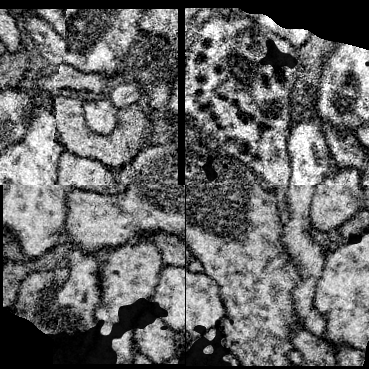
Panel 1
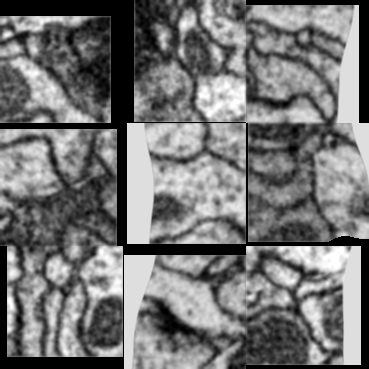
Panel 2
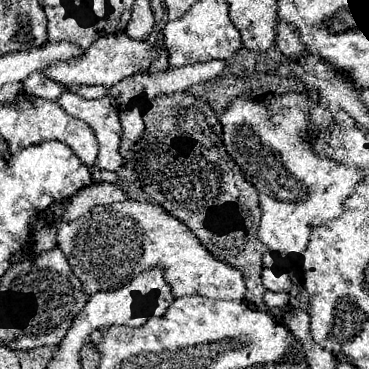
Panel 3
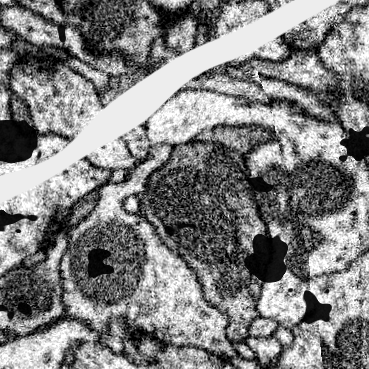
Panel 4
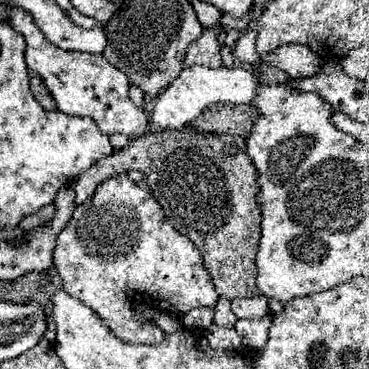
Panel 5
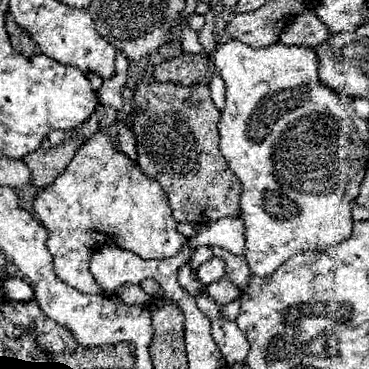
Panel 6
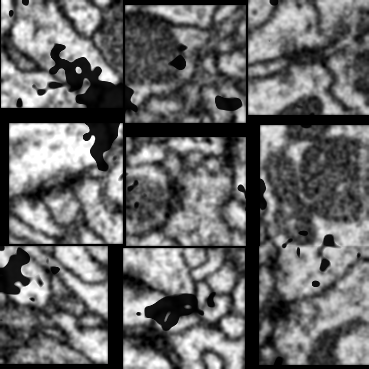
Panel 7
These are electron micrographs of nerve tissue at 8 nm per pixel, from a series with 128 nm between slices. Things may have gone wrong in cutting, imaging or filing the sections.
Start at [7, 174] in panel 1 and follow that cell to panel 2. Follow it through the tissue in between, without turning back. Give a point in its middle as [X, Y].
[363, 197]

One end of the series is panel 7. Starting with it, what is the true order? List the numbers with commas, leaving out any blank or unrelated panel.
7, 6, 5, 4, 3, 2, 1

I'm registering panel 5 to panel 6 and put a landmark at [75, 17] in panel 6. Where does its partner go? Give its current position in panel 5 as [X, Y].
[93, 66]

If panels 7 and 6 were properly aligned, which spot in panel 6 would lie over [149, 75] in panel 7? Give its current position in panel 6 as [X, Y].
[147, 37]

